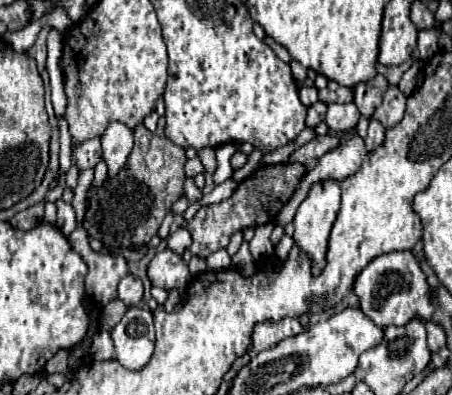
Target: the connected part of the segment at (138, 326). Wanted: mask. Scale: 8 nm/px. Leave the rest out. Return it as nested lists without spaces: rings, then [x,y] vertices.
[[[130,307],[122,321],[112,329],[116,361],[130,371],[142,369],[154,353],[152,311]]]

